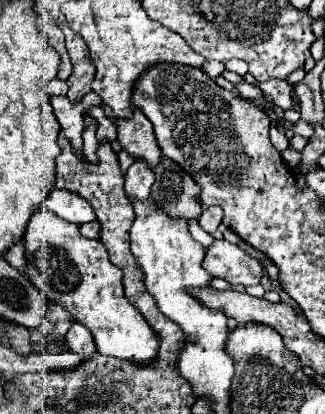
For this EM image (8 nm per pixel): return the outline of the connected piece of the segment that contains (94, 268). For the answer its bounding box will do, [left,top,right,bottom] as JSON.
[24,205,156,363]

